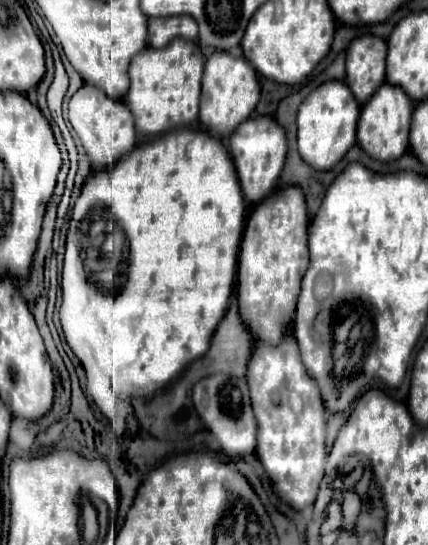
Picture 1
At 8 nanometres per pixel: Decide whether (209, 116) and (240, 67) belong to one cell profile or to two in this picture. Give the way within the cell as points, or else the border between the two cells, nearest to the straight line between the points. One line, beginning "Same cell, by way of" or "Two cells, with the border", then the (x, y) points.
Same cell, by way of (217, 118), (222, 109)

